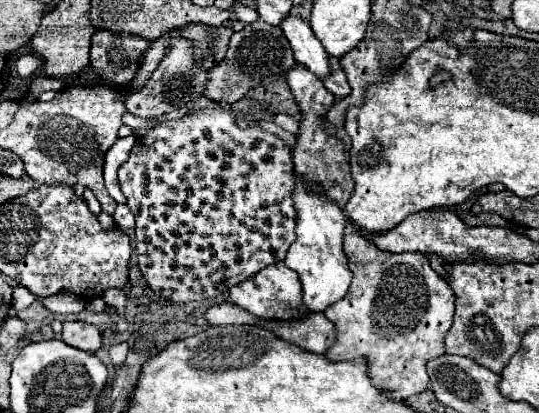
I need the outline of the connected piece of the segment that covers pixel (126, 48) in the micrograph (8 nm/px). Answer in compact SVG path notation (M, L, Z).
M98 30L92 38L90 64L100 76L106 78L106 84L126 86L134 78L134 70L150 46L152 42L142 40L134 34Z

